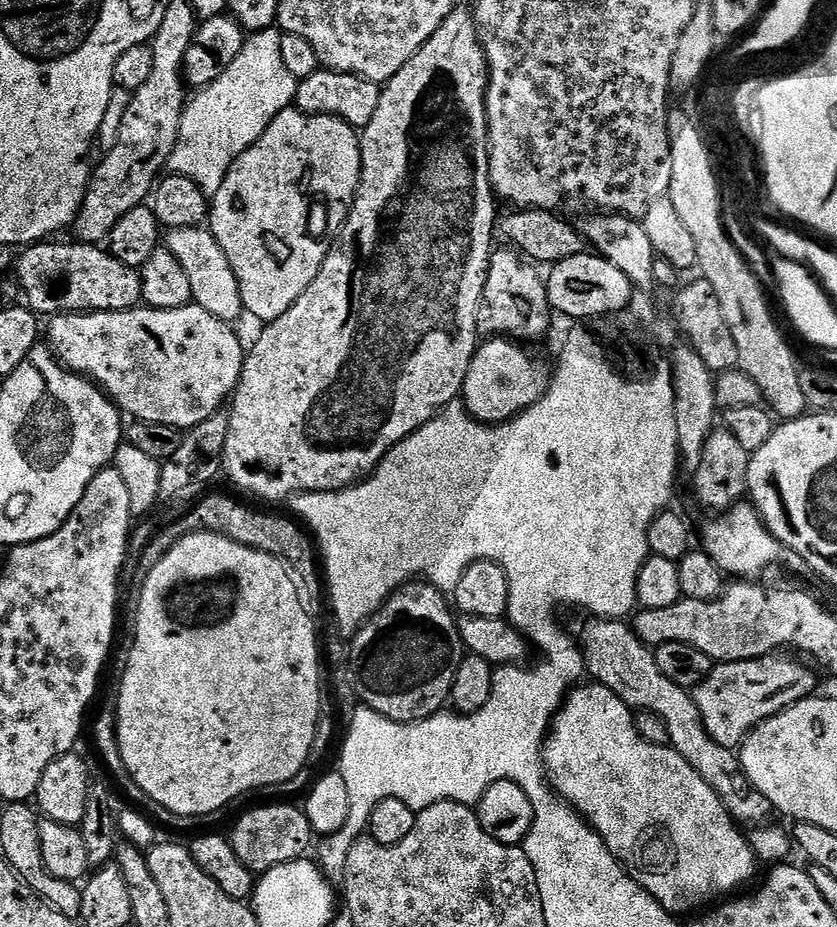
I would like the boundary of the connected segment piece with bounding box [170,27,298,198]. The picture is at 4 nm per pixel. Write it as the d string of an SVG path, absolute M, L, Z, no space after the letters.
M275 27L267 28L261 32L251 33L245 39L242 50L238 50L238 58L230 62L226 74L218 78L210 86L199 89L196 96L187 101L184 113L182 114L182 126L178 130L178 142L172 151L170 168L175 175L190 178L204 191L204 195L211 198L222 186L230 166L243 152L282 114L282 110L293 107L296 99L296 85L298 81L294 74L286 68L286 61L282 58L282 35Z

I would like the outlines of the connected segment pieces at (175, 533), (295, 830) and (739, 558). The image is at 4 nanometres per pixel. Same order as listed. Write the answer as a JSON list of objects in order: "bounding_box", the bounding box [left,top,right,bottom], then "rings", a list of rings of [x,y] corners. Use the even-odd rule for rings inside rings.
[{"bounding_box":[149,496,322,618],"rings":[[[208,496],[205,500],[198,501],[181,520],[166,525],[149,542],[149,561],[159,560],[164,553],[170,551],[179,542],[182,536],[189,536],[192,532],[206,531],[225,536],[242,546],[265,552],[281,560],[292,574],[292,581],[298,590],[298,598],[302,602],[302,610],[306,610],[308,616],[316,618],[319,617],[320,612],[320,596],[322,600],[322,580],[318,575],[318,556],[314,551],[314,544],[309,533],[295,519],[292,520],[287,520],[284,516],[271,516],[268,512],[259,512],[256,508],[247,508],[242,501],[235,500],[232,496]]]},{"bounding_box":[230,802,314,874],"rings":[[[292,802],[276,803],[280,804],[264,804],[261,808],[250,809],[230,833],[234,854],[253,874],[263,874],[274,866],[305,859],[312,840],[314,844],[314,833],[304,811],[297,805],[295,808]]]},{"bounding_box":[702,503,790,582],"rings":[[[751,503],[735,504],[730,511],[713,515],[709,520],[712,521],[704,528],[702,551],[729,577],[743,578],[748,582],[755,581],[763,577],[760,575],[767,568],[782,563],[787,556],[790,556],[789,549],[773,538]]]}]

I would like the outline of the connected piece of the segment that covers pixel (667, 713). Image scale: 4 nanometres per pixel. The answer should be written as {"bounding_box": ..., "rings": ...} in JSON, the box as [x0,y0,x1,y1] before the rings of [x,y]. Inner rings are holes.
{"bounding_box":[582,618,774,826],"rings":[[[592,618],[584,628],[584,644],[582,640],[582,651],[584,653],[584,667],[587,675],[595,683],[606,686],[622,698],[629,708],[641,712],[652,712],[663,722],[664,729],[668,731],[668,744],[718,794],[722,806],[732,815],[737,825],[763,826],[769,823],[774,809],[772,803],[763,794],[753,788],[751,782],[740,765],[739,755],[733,749],[722,746],[710,738],[705,730],[700,715],[696,709],[695,699],[690,695],[689,689],[674,686],[670,678],[666,678],[659,669],[656,661],[656,653],[649,645],[637,638],[631,627],[627,628],[624,620],[605,620],[603,618]]]}

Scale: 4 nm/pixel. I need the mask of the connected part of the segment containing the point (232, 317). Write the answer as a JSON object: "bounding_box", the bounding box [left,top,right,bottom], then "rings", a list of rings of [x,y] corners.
{"bounding_box":[166,227,245,322],"rings":[[[207,227],[173,228],[167,233],[166,247],[178,262],[182,262],[182,270],[186,270],[186,278],[190,278],[190,290],[197,306],[225,322],[236,322],[239,316],[245,315],[238,278],[234,278],[234,270],[222,246],[218,246]]]}

